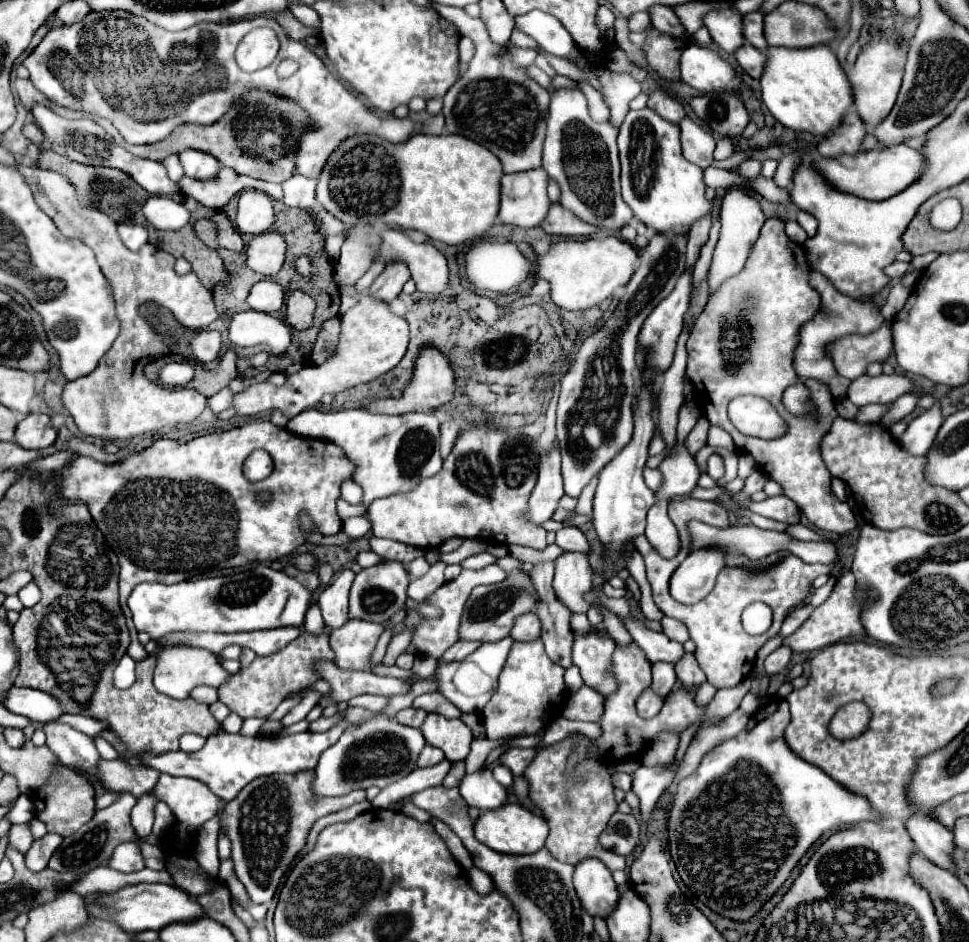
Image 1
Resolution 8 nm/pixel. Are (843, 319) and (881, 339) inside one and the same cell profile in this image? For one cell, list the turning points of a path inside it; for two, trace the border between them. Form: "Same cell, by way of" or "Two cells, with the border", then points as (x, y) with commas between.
Two cells, with the border (852, 380), (844, 378), (837, 373), (833, 360), (828, 354), (828, 346), (847, 335), (868, 335), (879, 329), (880, 326), (883, 326), (884, 320)

